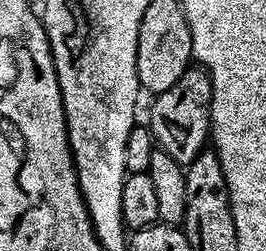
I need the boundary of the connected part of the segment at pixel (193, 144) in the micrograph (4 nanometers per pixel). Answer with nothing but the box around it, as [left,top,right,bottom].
[148,65,212,166]

